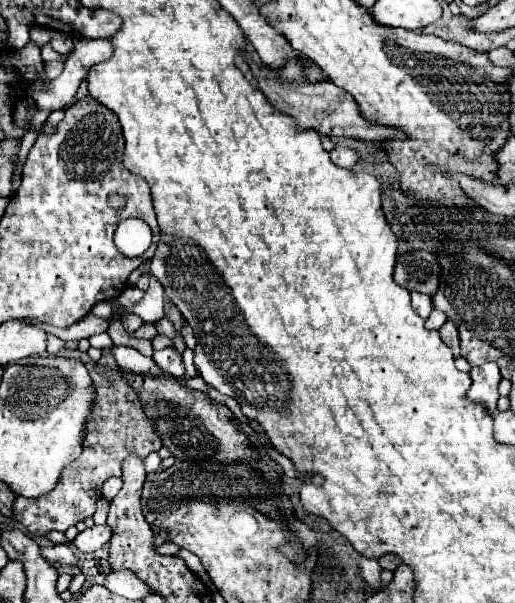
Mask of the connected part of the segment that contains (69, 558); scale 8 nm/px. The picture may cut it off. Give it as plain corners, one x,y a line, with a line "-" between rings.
63,544
63,546
49,546
41,550
43,558
49,562
57,562
57,564
69,564
69,566
77,566
77,556
73,554
71,546

